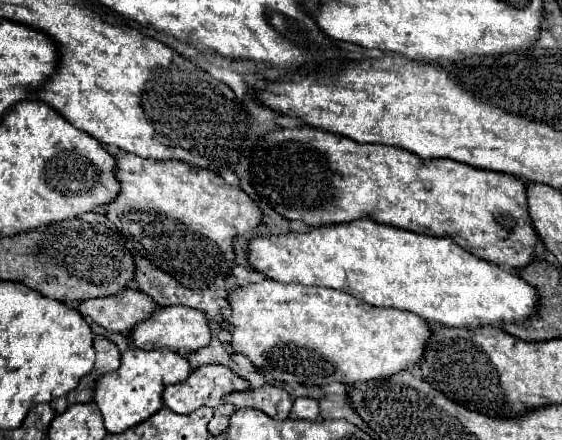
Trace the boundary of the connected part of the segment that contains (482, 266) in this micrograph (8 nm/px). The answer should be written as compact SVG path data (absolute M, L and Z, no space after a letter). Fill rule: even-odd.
M359 219L351 223L335 223L325 227L311 227L307 233L285 235L255 235L247 247L249 265L279 283L319 285L345 291L373 307L391 307L411 311L425 321L435 321L445 327L479 327L499 325L501 321L523 321L535 313L535 291L519 279L519 275L501 269L495 263L483 261L461 249L455 241L443 237L419 235L397 229L393 225L377 223L373 219Z

